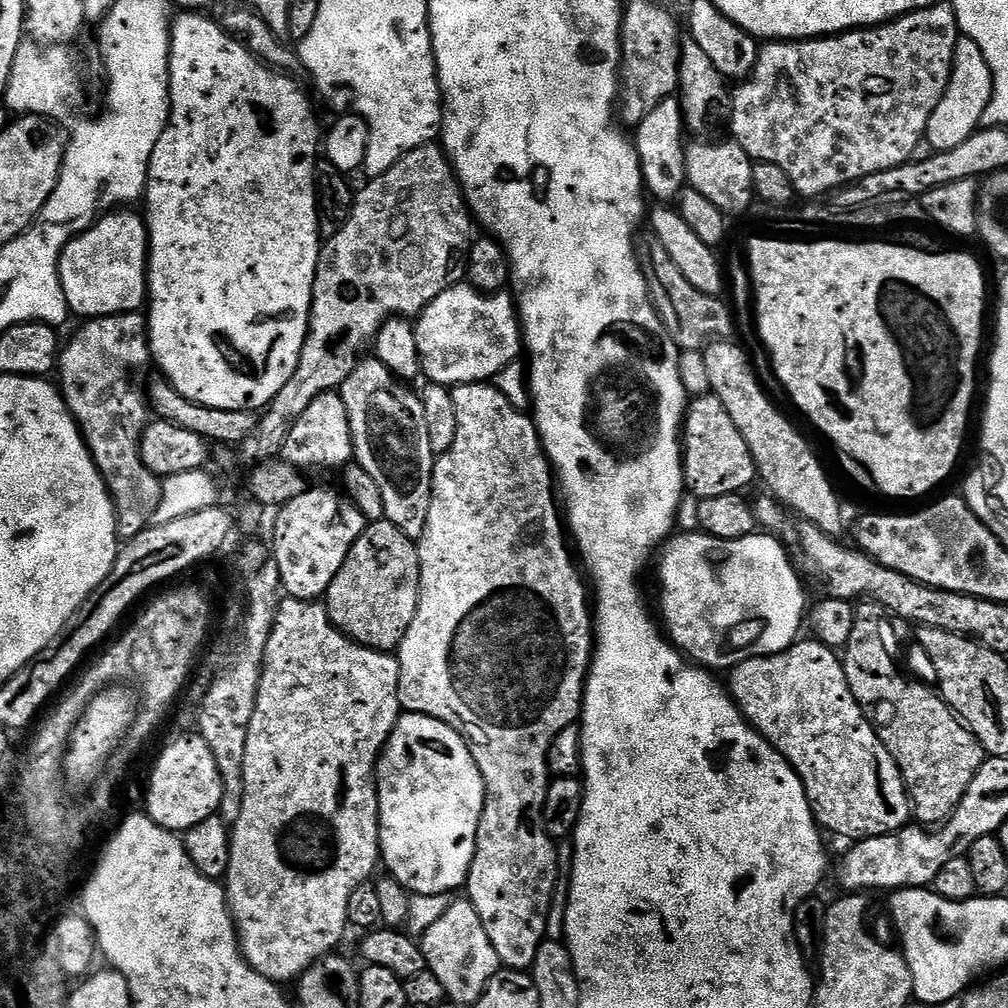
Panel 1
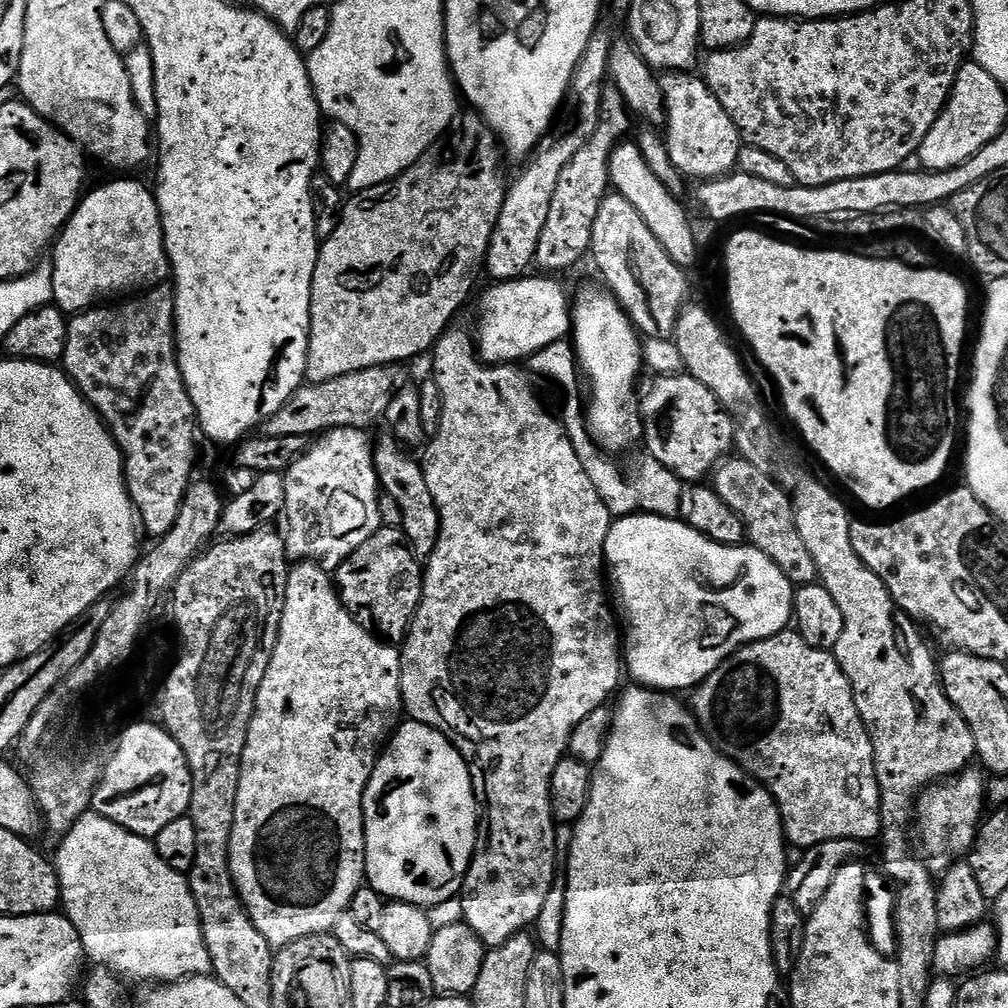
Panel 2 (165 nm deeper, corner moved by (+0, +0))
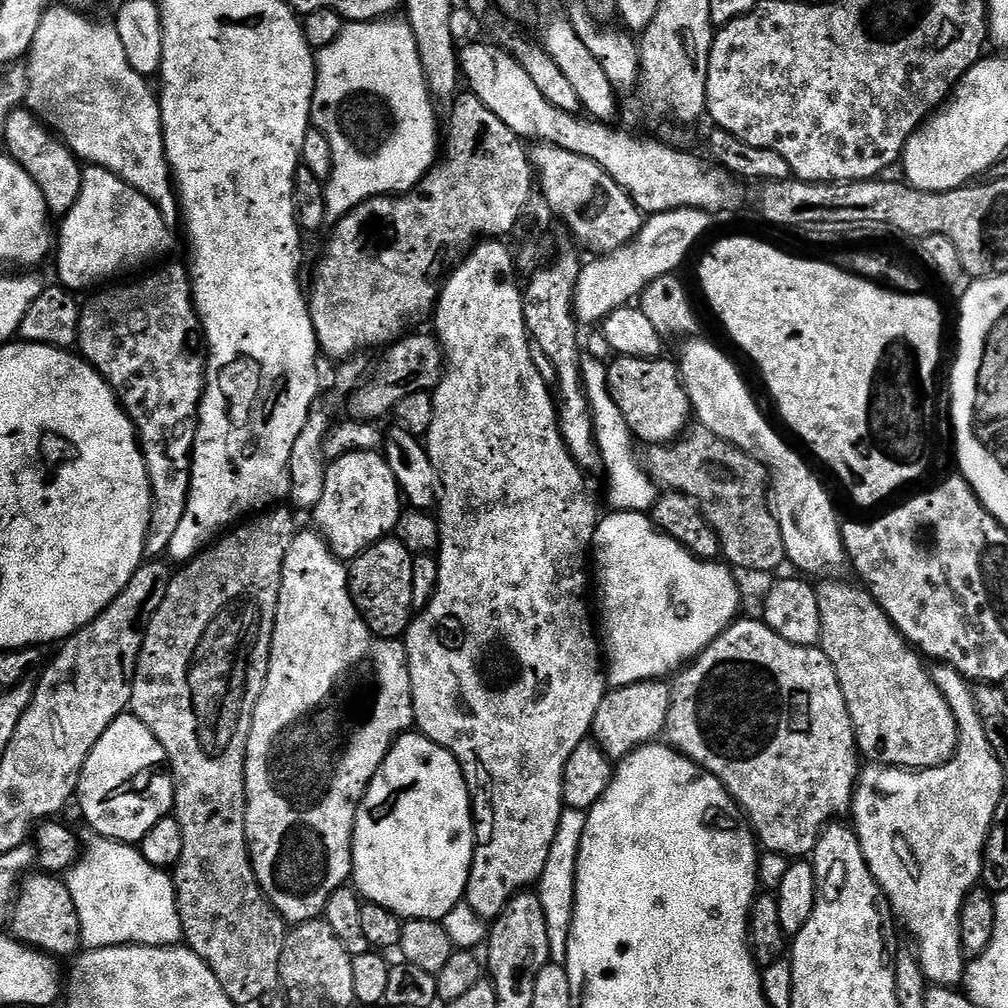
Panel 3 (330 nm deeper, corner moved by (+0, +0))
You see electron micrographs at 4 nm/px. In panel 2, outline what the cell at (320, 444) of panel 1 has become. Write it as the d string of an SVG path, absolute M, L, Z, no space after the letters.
M331 428L317 435L283 473L286 482L284 516L288 520L284 546L293 561L311 562L325 570L335 570L382 527L382 489L368 435L359 428Z

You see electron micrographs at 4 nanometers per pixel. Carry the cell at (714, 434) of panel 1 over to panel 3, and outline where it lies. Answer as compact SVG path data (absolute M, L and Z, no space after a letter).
M616 356L613 364L607 365L609 392L614 402L635 439L640 442L645 440L648 446L671 444L673 440L679 440L694 416L692 403L680 381L679 367L673 361L671 364L664 359Z

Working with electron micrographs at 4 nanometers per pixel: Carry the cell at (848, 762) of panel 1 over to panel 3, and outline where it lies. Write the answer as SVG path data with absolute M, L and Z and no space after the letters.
M740 618L714 642L710 642L708 649L701 652L671 681L670 691L672 697L666 729L667 743L686 758L693 760L698 767L714 774L714 778L718 778L718 782L726 786L726 790L735 798L736 805L744 813L759 847L765 853L768 851L776 856L792 856L788 858L807 857L816 849L818 838L829 823L837 818L847 817L851 813L852 795L856 793L856 781L860 779L862 771L862 757L856 747L856 735L852 729L852 719L848 713L846 698L840 689L834 666L830 658L826 658L823 648L819 646L803 648L797 644L791 644L786 642L786 638L774 634L774 630L770 630L770 626L765 624L763 619Z

